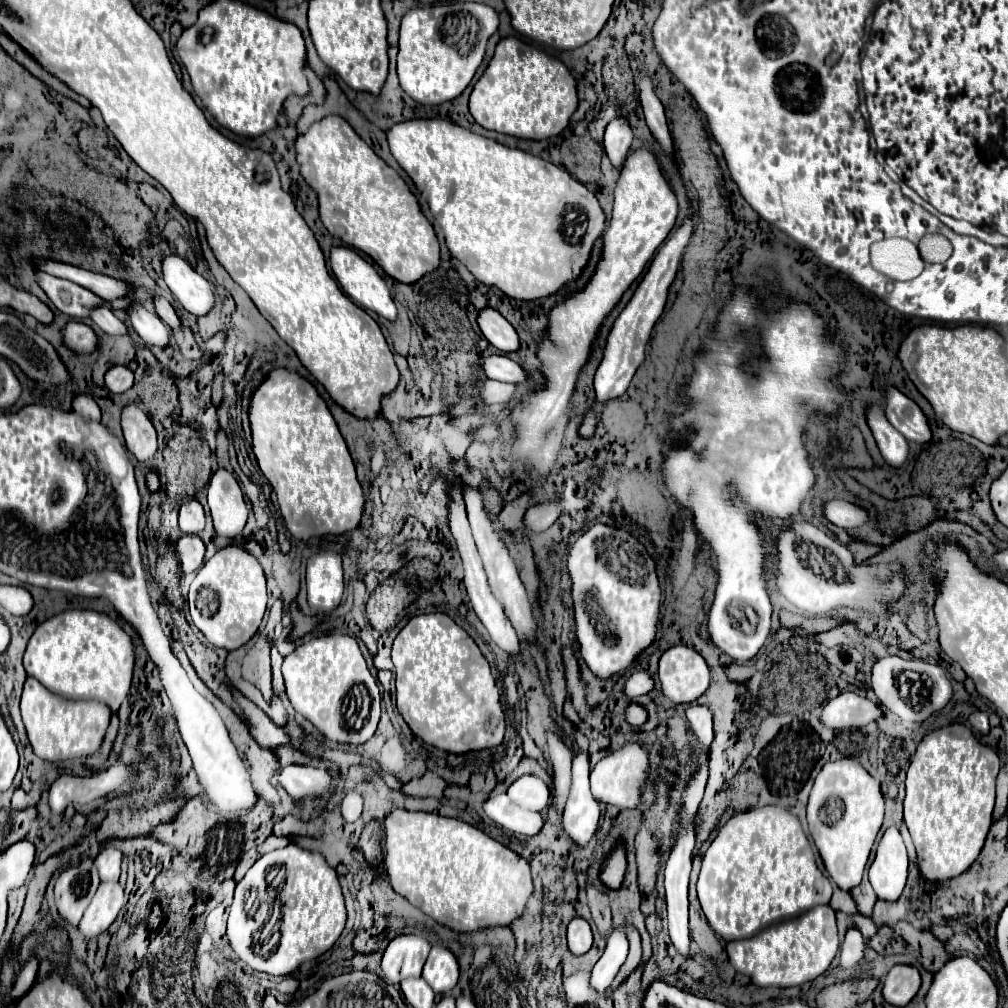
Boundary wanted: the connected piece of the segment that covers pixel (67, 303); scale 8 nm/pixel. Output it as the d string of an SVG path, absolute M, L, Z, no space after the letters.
M38 274L38 282L50 296L54 306L74 318L90 318L90 310L98 306L110 306L110 302L98 298L92 290L86 290L84 286L78 286L70 280L62 280L50 274Z

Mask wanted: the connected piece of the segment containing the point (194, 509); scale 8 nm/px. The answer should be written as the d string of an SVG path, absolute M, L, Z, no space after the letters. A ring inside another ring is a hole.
M198 500L186 502L178 512L178 520L180 520L180 530L184 534L200 534L204 530L204 508L202 508L202 504Z

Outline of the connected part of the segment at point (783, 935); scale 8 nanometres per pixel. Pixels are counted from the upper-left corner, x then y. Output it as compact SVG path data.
M814 906L796 918L772 924L752 938L728 942L726 952L734 970L750 976L756 986L788 988L814 980L826 972L838 952L838 944L834 910L830 906Z

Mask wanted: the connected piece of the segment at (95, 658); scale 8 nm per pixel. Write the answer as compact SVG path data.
M64 610L44 620L28 640L24 668L50 692L68 700L94 700L118 712L130 694L134 674L134 644L108 614L94 610Z

